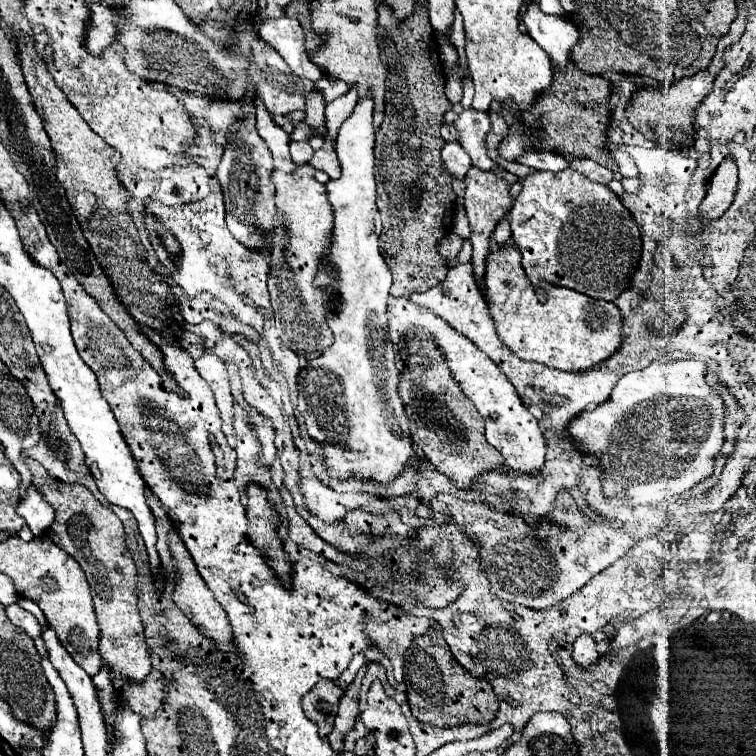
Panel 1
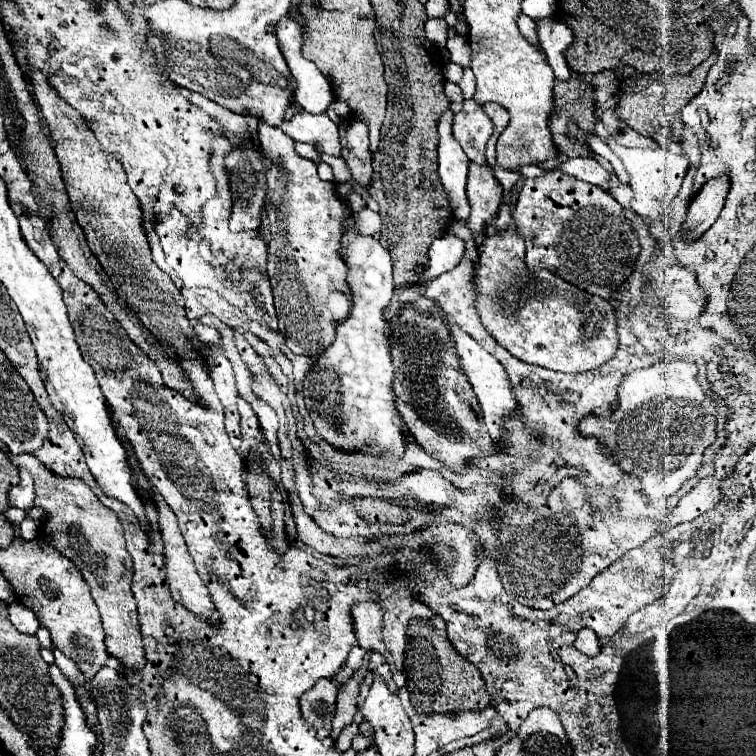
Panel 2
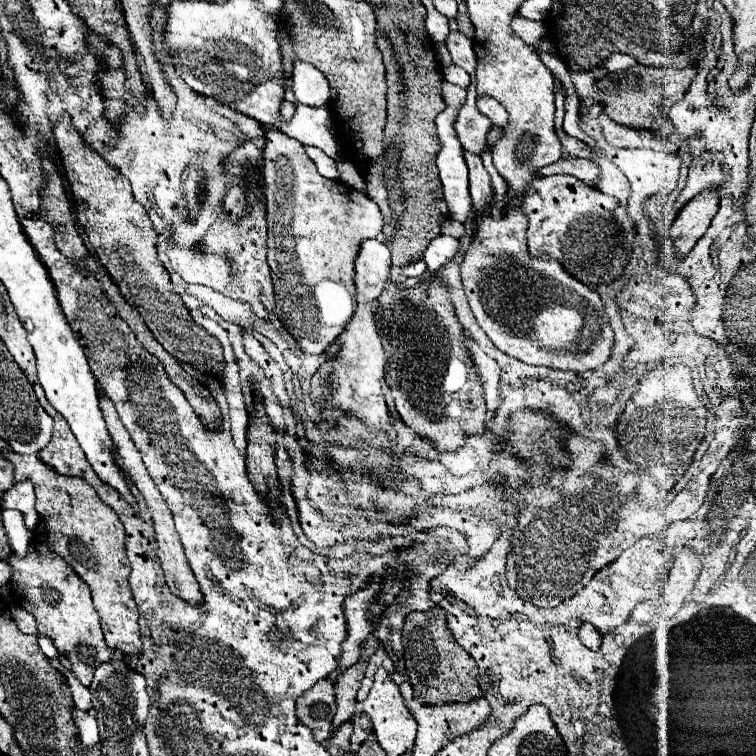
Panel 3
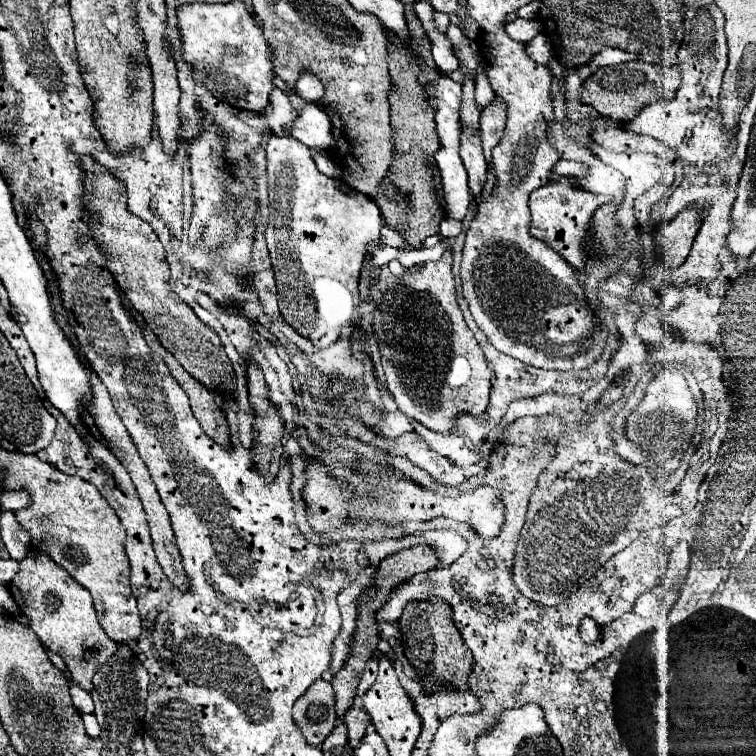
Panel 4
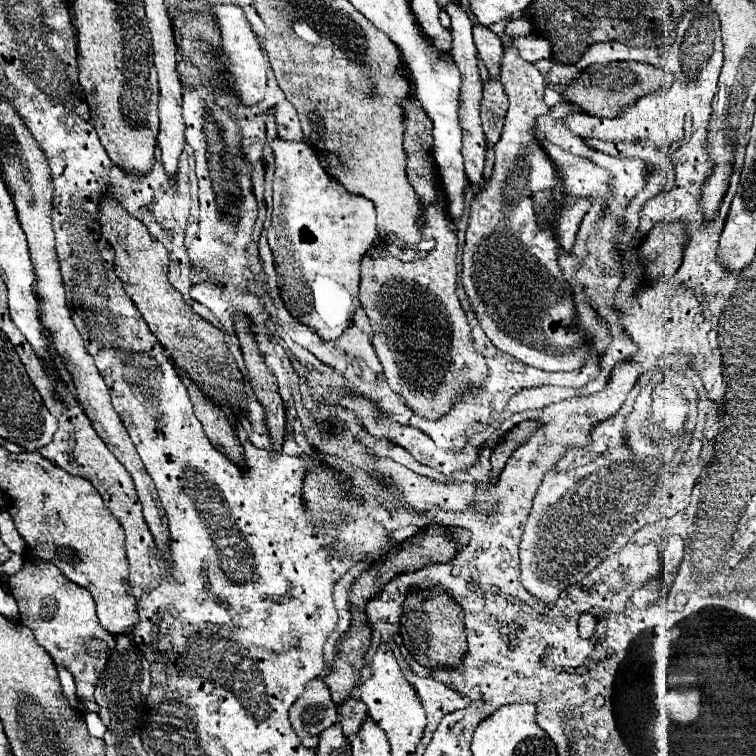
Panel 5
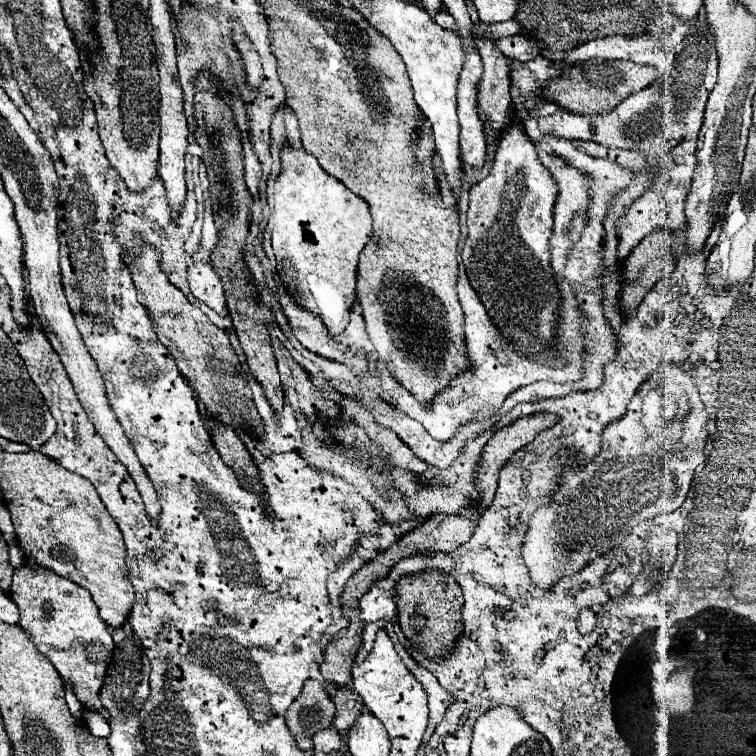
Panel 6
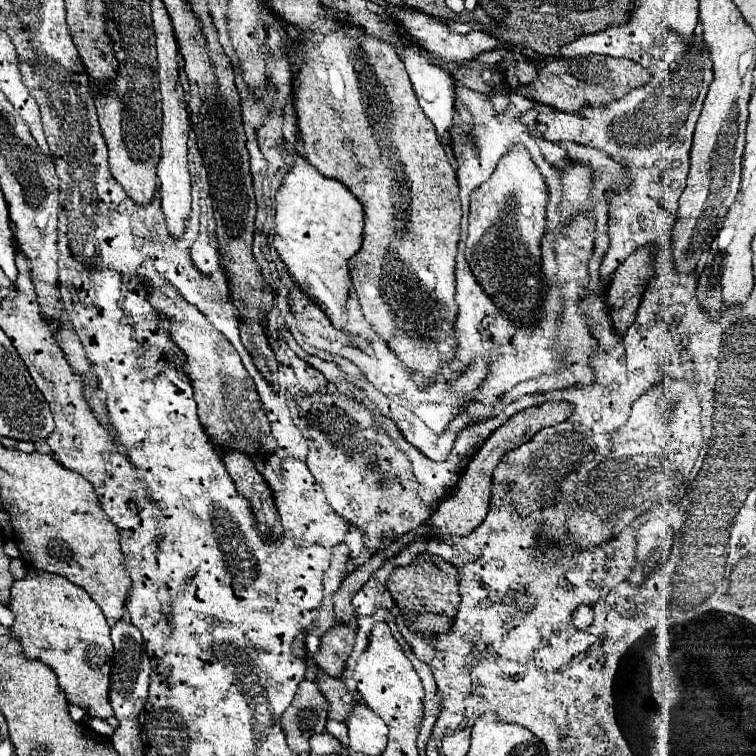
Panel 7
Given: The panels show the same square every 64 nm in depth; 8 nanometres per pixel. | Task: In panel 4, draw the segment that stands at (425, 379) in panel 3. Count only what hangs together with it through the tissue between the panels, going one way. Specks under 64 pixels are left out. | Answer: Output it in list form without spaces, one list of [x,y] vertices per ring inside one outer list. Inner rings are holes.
[[[446,246],[440,260],[426,262],[418,270],[412,266],[402,276],[394,276],[384,266],[378,268],[378,278],[372,280],[368,268],[362,268],[360,298],[376,306],[372,328],[382,356],[386,386],[408,418],[446,434],[450,418],[456,414],[480,414],[486,410],[492,372],[456,302],[452,246]]]

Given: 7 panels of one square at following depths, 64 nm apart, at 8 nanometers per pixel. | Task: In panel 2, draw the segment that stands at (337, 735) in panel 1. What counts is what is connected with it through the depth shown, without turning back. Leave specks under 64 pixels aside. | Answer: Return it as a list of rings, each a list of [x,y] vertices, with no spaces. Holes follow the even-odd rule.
[[[366,662],[352,674],[352,678],[348,682],[344,682],[338,688],[338,706],[336,706],[336,716],[332,720],[332,734],[330,734],[332,740],[336,740],[340,730],[354,720],[356,708],[358,708],[356,698],[358,698],[360,684],[362,684],[364,676],[366,676]]]

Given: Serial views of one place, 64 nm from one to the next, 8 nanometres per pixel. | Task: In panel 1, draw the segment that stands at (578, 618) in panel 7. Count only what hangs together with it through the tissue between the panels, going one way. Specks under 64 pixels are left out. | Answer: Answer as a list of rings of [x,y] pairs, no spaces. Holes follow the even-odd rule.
[[[578,636],[578,640],[574,642],[574,660],[582,666],[590,666],[592,662],[598,660],[598,652],[596,652],[596,642],[592,640],[592,636]]]

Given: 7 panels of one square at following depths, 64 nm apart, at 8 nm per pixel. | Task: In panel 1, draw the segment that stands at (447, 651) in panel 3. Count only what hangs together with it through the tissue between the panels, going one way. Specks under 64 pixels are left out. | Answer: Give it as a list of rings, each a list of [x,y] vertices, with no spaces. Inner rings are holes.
[[[440,624],[432,626],[432,634],[420,634],[412,640],[412,648],[408,648],[404,656],[404,682],[412,716],[426,724],[454,726],[464,720],[486,724],[498,712],[498,700],[490,682],[468,674],[468,670],[454,660]]]

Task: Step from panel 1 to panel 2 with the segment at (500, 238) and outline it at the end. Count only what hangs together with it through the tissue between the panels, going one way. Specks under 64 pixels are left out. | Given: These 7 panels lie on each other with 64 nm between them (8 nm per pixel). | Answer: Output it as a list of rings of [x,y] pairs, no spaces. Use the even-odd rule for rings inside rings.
[[[500,204],[500,208],[498,208],[498,212],[496,212],[496,216],[494,216],[494,228],[496,230],[502,230],[502,228],[508,228],[508,224],[512,224],[514,220],[512,220],[512,210],[510,210],[510,206],[508,204]]]

